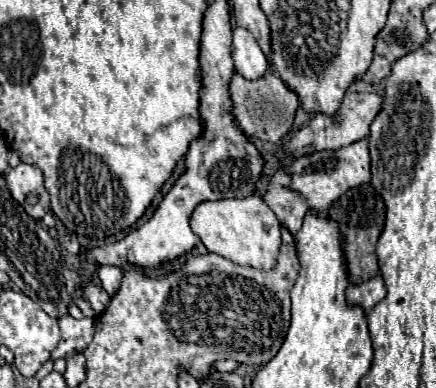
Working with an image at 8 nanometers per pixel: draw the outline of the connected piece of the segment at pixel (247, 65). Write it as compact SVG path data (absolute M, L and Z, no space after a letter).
M234 27L232 31L232 57L236 65L236 73L240 73L246 79L258 79L268 69L268 59L260 51L260 45L252 37L250 31L244 31L244 27Z

